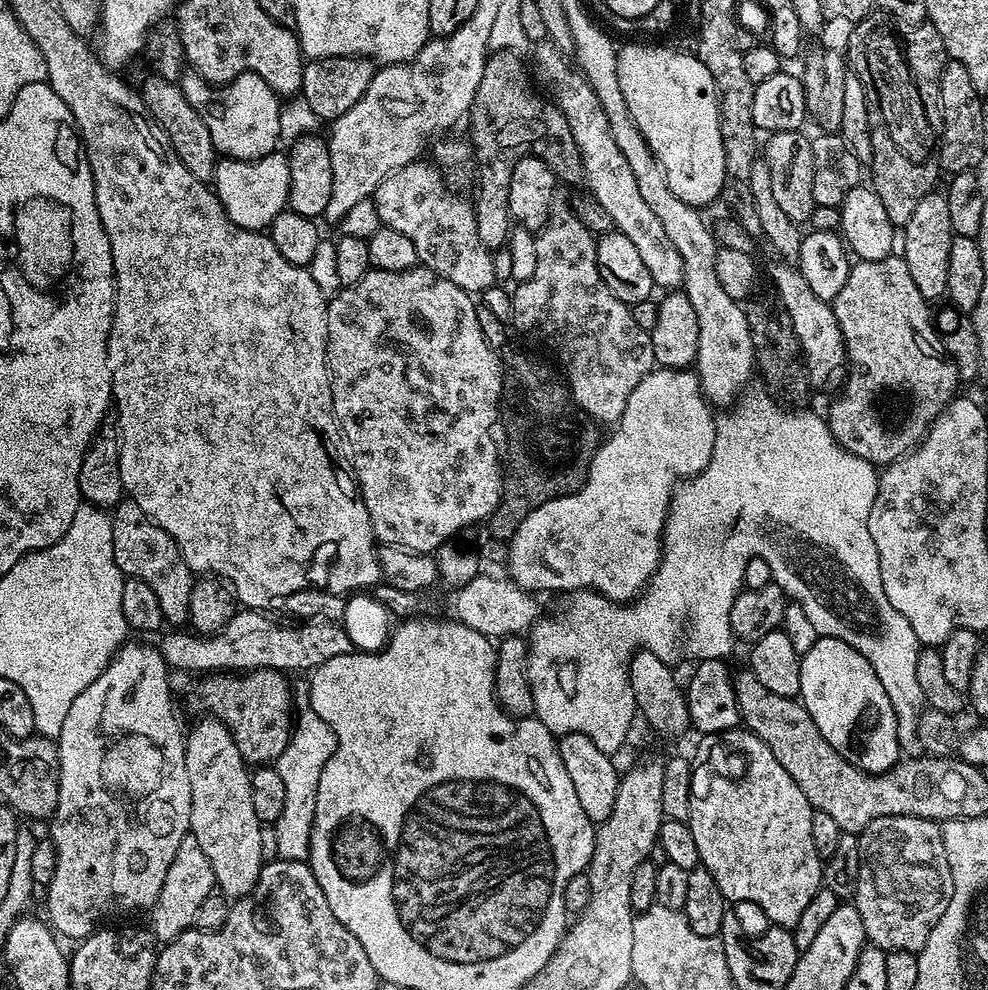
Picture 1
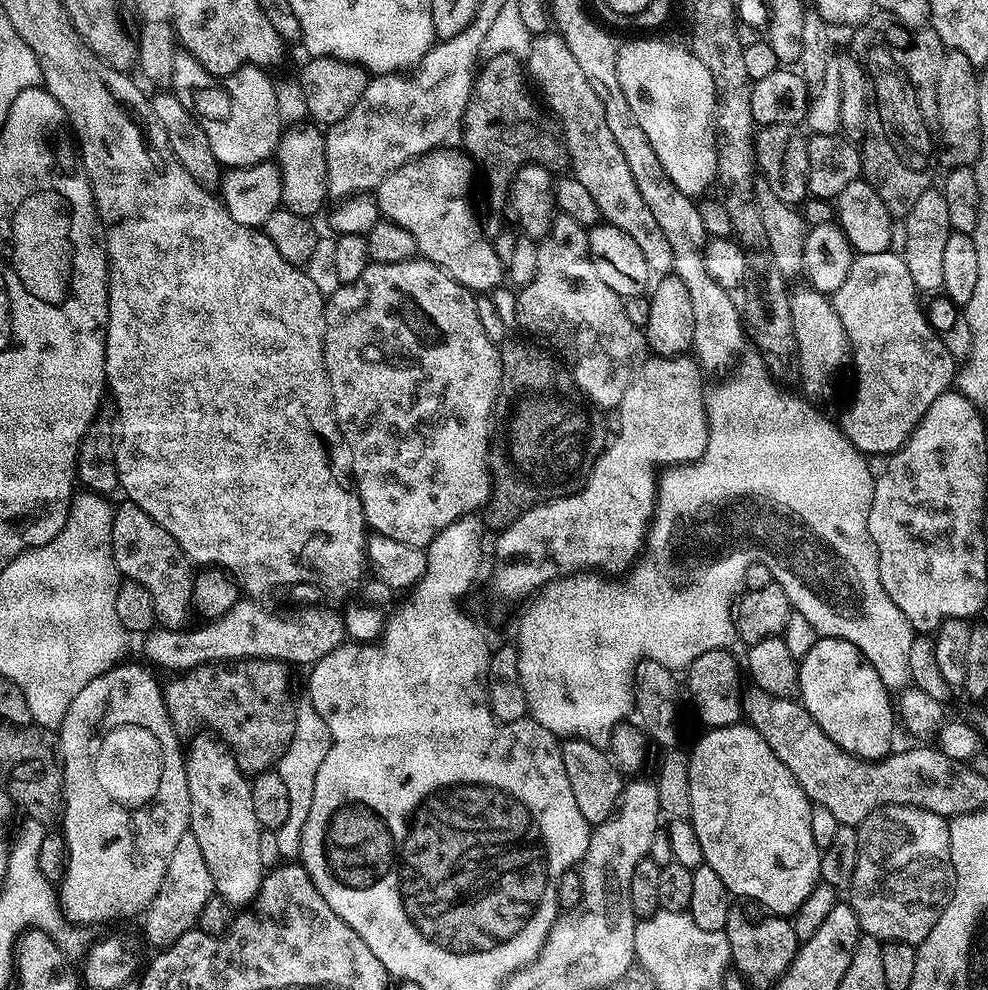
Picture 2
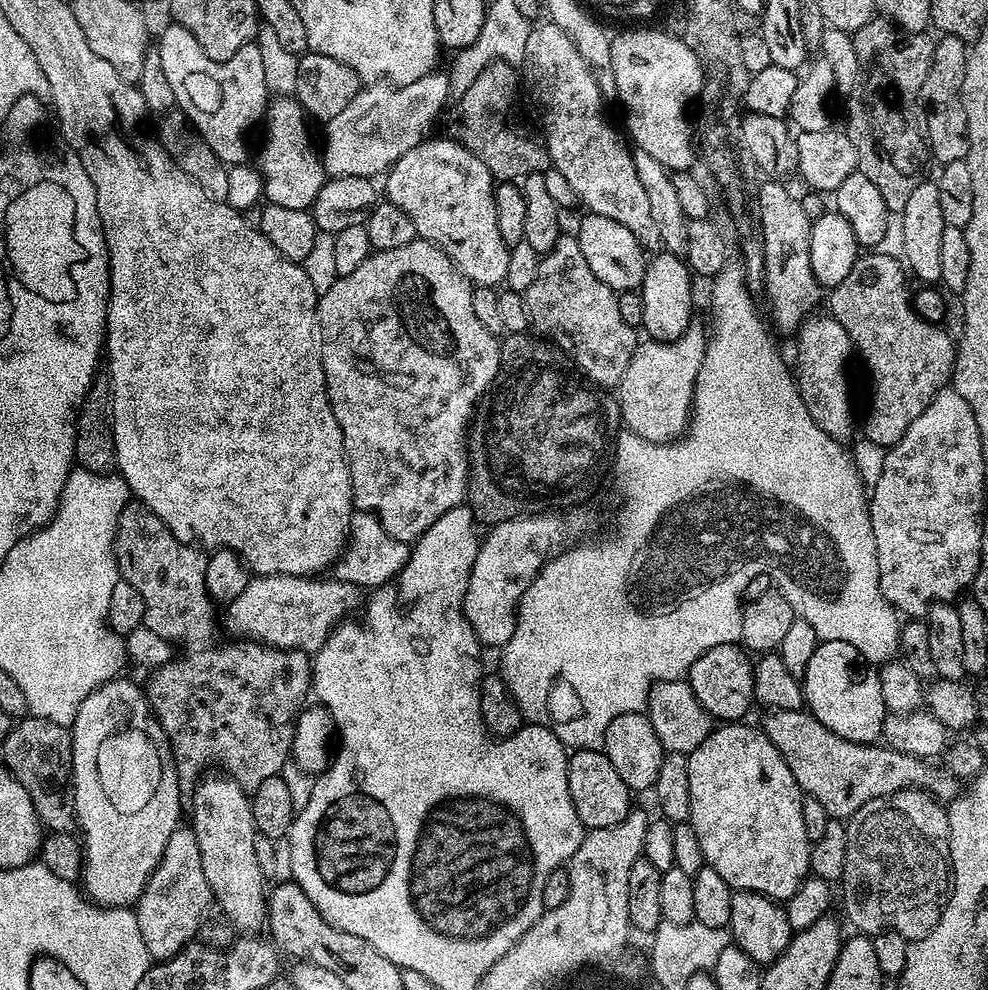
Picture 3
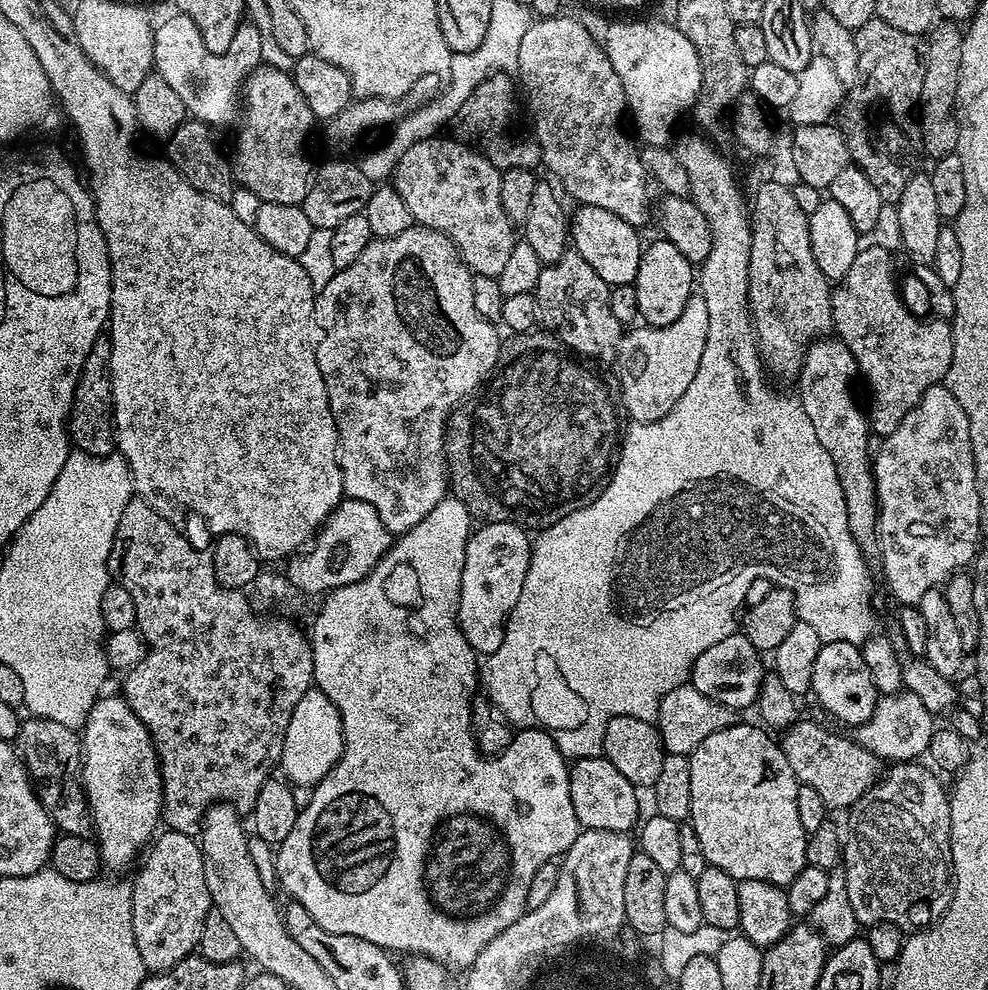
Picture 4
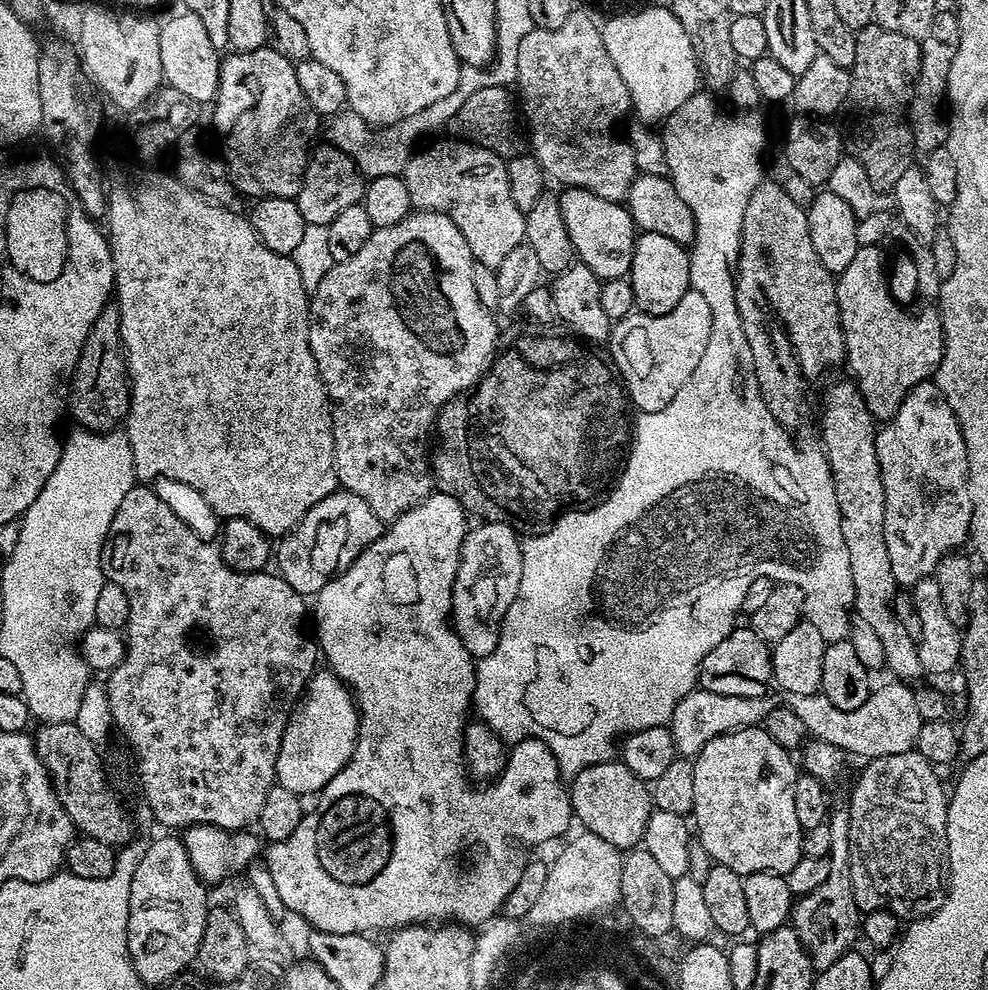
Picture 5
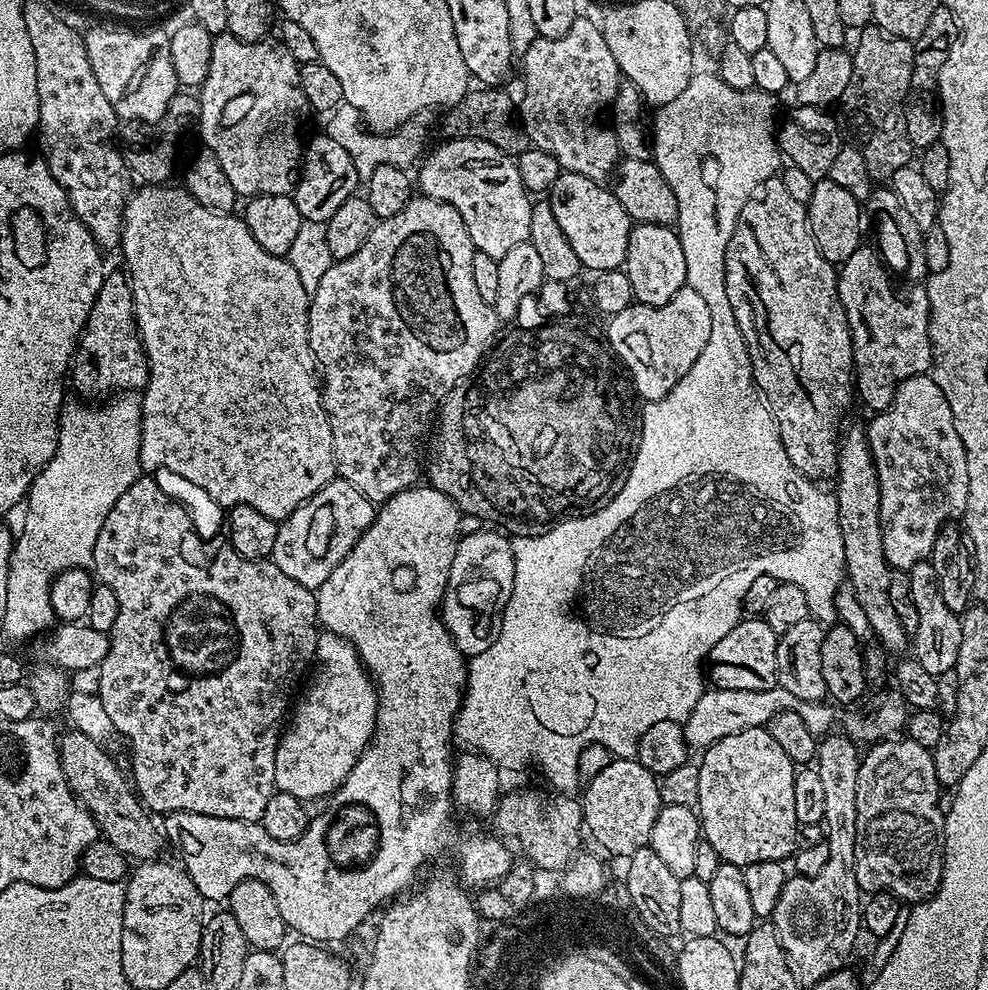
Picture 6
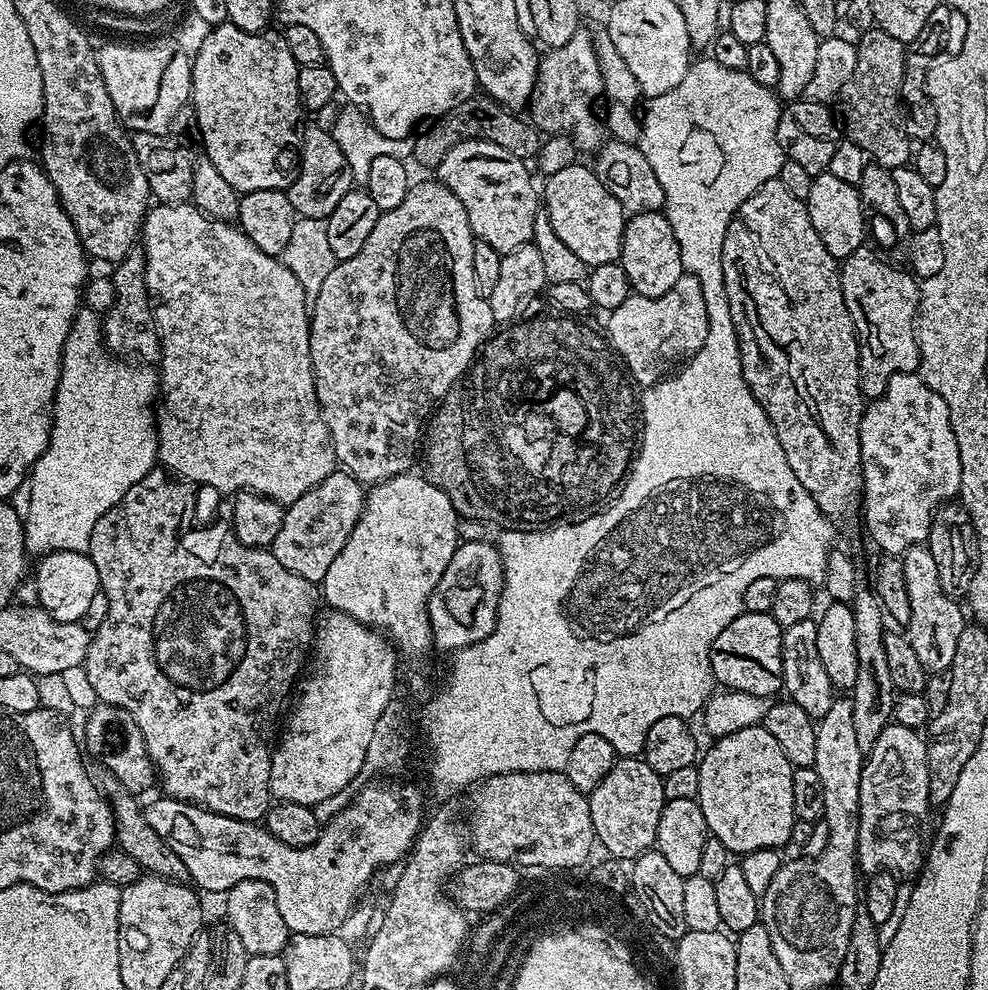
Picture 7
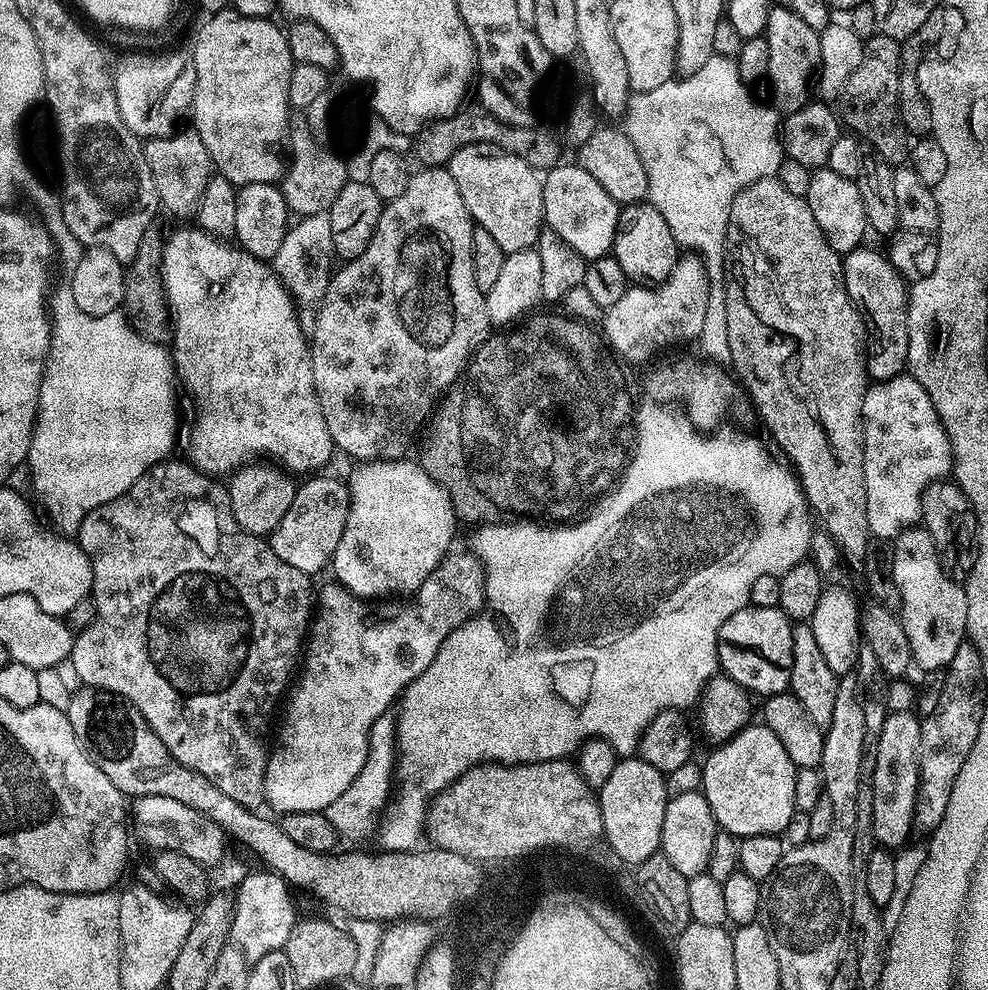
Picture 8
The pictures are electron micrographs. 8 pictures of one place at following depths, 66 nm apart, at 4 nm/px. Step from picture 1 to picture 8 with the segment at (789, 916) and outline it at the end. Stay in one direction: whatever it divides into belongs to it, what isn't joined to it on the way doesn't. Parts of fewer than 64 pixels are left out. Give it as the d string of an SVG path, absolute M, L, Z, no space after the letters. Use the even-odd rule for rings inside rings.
M762 722L749 723L738 735L717 743L716 748L702 764L702 791L717 825L735 838L747 836L770 835L780 836L787 828L790 818L797 812L794 806L794 778L796 764L790 762L782 742Z

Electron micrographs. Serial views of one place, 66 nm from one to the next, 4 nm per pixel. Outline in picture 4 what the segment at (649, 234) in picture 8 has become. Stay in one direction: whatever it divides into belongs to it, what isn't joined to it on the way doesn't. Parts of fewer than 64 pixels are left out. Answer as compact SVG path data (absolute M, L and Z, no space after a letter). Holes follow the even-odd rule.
M656 238L652 245L645 247L640 254L638 262L638 274L635 278L636 293L638 294L639 319L650 328L665 328L670 326L670 322L678 322L678 314L686 310L686 302L694 294L694 265L687 260L668 240Z

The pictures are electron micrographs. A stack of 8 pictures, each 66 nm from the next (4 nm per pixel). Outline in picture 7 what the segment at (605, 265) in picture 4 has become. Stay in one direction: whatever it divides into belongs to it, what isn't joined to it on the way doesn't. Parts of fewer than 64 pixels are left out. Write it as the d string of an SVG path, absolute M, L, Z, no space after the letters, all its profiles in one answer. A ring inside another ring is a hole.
M575 162L565 169L549 175L542 184L542 208L548 213L550 226L554 226L554 234L582 258L588 268L614 264L619 261L622 250L622 234L626 213L618 198L602 186L595 171L581 162Z

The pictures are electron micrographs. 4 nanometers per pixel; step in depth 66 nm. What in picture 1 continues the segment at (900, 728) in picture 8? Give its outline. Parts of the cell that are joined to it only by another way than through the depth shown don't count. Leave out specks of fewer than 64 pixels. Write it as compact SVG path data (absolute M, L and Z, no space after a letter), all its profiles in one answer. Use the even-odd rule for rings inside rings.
M883 816L866 825L858 839L860 865L854 903L858 914L862 914L867 943L877 944L885 952L906 950L920 953L926 946L926 938L930 938L930 930L934 930L938 918L946 914L946 906L950 906L950 898L954 894L954 878L941 825L935 820L917 816Z

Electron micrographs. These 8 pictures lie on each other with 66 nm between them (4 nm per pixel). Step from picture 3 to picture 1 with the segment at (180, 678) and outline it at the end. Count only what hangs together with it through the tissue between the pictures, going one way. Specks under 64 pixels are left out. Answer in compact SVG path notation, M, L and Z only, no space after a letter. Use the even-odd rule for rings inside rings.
M123 499L111 513L114 530L114 558L125 577L141 580L154 590L162 606L165 621L172 626L180 626L188 619L190 590L194 583L194 573L182 558L174 538L162 530L133 500ZM253 668L243 674L212 674L200 684L200 704L209 708L215 719L232 731L234 742L242 754L245 765L268 766L286 750L294 727L294 688L288 685L289 677L272 668Z

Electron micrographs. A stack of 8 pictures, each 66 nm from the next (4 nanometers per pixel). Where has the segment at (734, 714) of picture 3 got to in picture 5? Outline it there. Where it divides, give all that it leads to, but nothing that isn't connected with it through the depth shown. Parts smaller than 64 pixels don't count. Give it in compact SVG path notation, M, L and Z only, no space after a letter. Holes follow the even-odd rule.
M751 626L733 627L724 635L722 642L718 642L718 646L714 646L714 650L710 650L710 654L706 654L706 658L700 663L698 684L705 692L734 694L738 698L750 698L765 695L772 683L770 645Z

